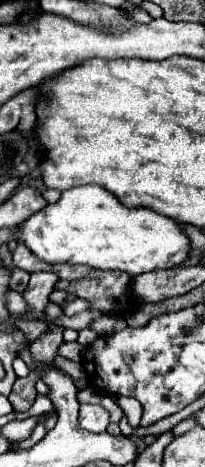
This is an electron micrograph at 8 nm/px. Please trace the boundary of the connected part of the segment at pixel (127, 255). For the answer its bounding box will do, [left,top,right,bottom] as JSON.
[16,185,188,275]

